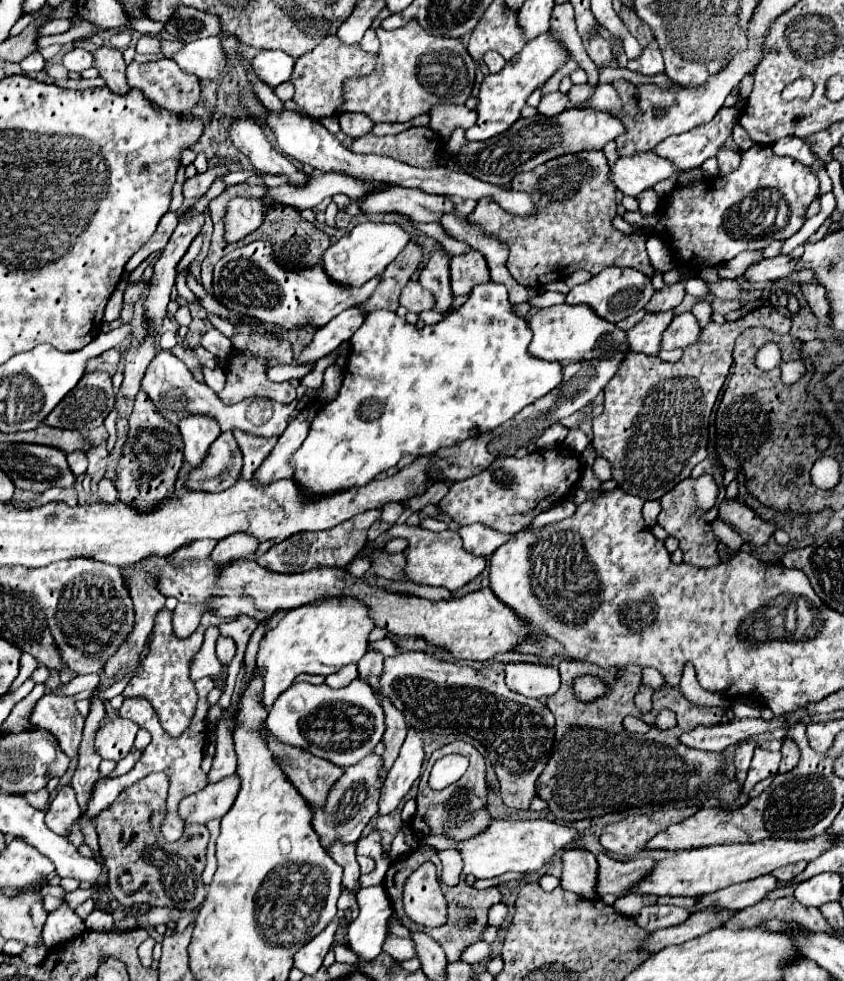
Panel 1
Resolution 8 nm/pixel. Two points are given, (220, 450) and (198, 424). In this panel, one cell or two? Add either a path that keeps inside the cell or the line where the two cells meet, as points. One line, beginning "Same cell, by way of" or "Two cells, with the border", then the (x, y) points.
Two cells, with the border (192, 468), (198, 469), (206, 462), (211, 445), (219, 438), (222, 432)

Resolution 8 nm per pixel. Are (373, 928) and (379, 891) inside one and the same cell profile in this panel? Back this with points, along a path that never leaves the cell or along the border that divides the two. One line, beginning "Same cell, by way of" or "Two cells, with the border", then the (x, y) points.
Same cell, by way of (375, 915)

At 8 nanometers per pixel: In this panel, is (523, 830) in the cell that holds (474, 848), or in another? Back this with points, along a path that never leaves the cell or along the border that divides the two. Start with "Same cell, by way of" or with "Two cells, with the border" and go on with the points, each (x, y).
Same cell, by way of (500, 848)

